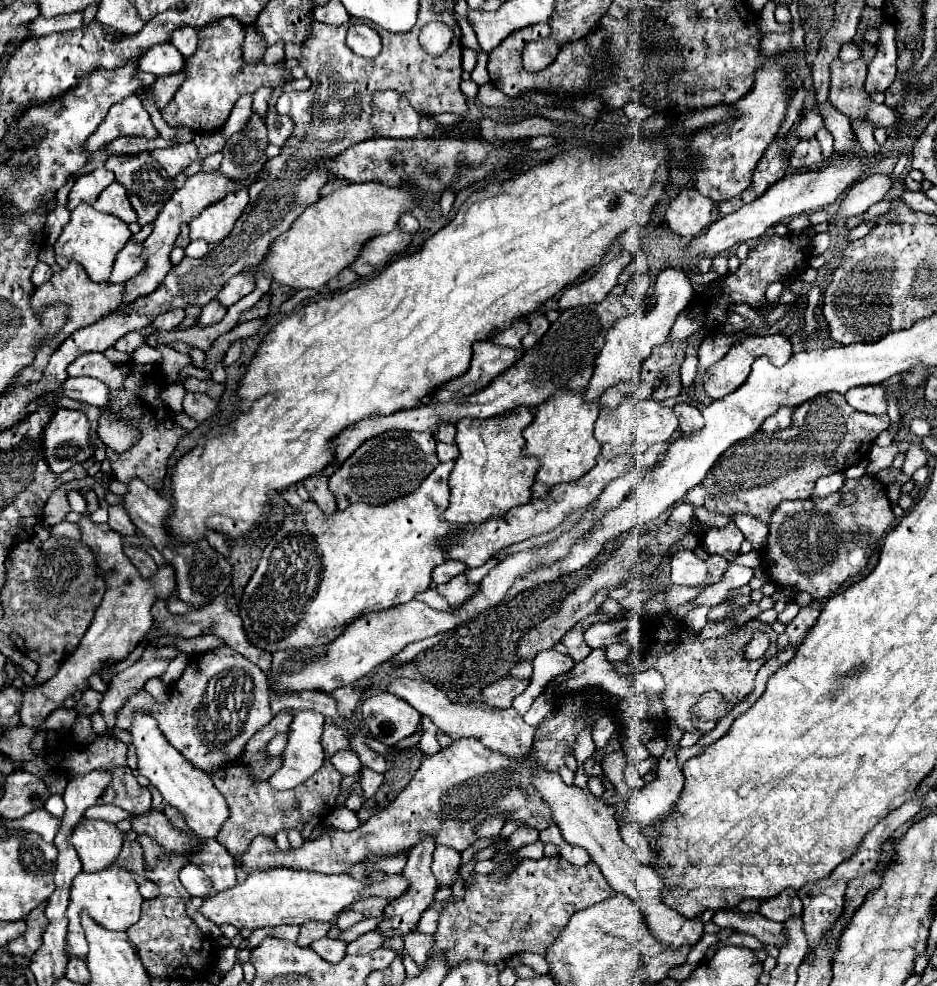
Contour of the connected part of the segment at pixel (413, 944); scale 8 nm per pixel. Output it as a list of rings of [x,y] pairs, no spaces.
[[[410,932],[410,936],[406,936],[404,940],[404,950],[414,960],[414,964],[422,968],[432,944],[434,944],[434,936],[418,936],[418,932]]]

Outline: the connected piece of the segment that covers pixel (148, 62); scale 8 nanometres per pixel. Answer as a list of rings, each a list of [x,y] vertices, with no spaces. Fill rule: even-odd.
[[[170,42],[150,48],[150,52],[146,52],[146,56],[140,58],[140,70],[150,72],[156,78],[178,74],[182,68],[184,68],[184,58]]]

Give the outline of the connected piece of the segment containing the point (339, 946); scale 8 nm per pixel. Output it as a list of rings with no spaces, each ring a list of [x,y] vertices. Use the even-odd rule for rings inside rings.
[[[320,938],[314,944],[310,944],[310,948],[326,962],[340,962],[346,956],[346,942],[342,942],[342,940]]]

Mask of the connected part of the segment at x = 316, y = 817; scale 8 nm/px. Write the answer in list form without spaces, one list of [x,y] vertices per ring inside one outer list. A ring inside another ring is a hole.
[[[326,724],[324,734],[322,734],[322,748],[324,748],[324,764],[320,772],[316,772],[308,782],[300,784],[298,790],[280,792],[280,790],[272,790],[268,782],[250,784],[250,780],[246,780],[246,768],[242,768],[242,764],[238,762],[226,768],[226,778],[212,776],[214,786],[226,798],[228,808],[230,808],[230,818],[220,830],[220,834],[216,836],[216,840],[232,856],[238,856],[238,852],[244,852],[246,844],[250,844],[250,838],[258,834],[272,838],[278,830],[296,828],[300,830],[302,838],[308,838],[314,832],[314,828],[324,822],[326,814],[332,812],[336,806],[336,798],[340,796],[340,782],[342,782],[342,774],[332,766],[330,758],[340,750],[352,750],[352,746],[350,746],[348,734],[342,728],[334,724]]]

